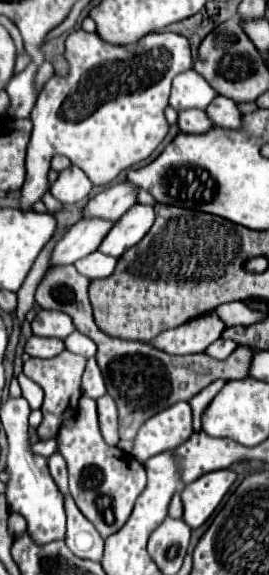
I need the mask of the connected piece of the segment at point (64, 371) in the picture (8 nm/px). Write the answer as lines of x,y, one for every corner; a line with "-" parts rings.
64,351
64,353
48,359
48,361
44,361
44,359
28,359
24,363
24,375
30,377
32,381
36,381
44,389
44,403
40,407
42,423
36,429
40,441
56,437
56,433
58,433
58,429
60,429
60,425
64,421
64,411
70,407
72,395
76,399
80,399
80,395
82,395
82,391
80,391
80,377
84,373
84,367
86,367
86,359
80,357
80,355
74,355
70,351

